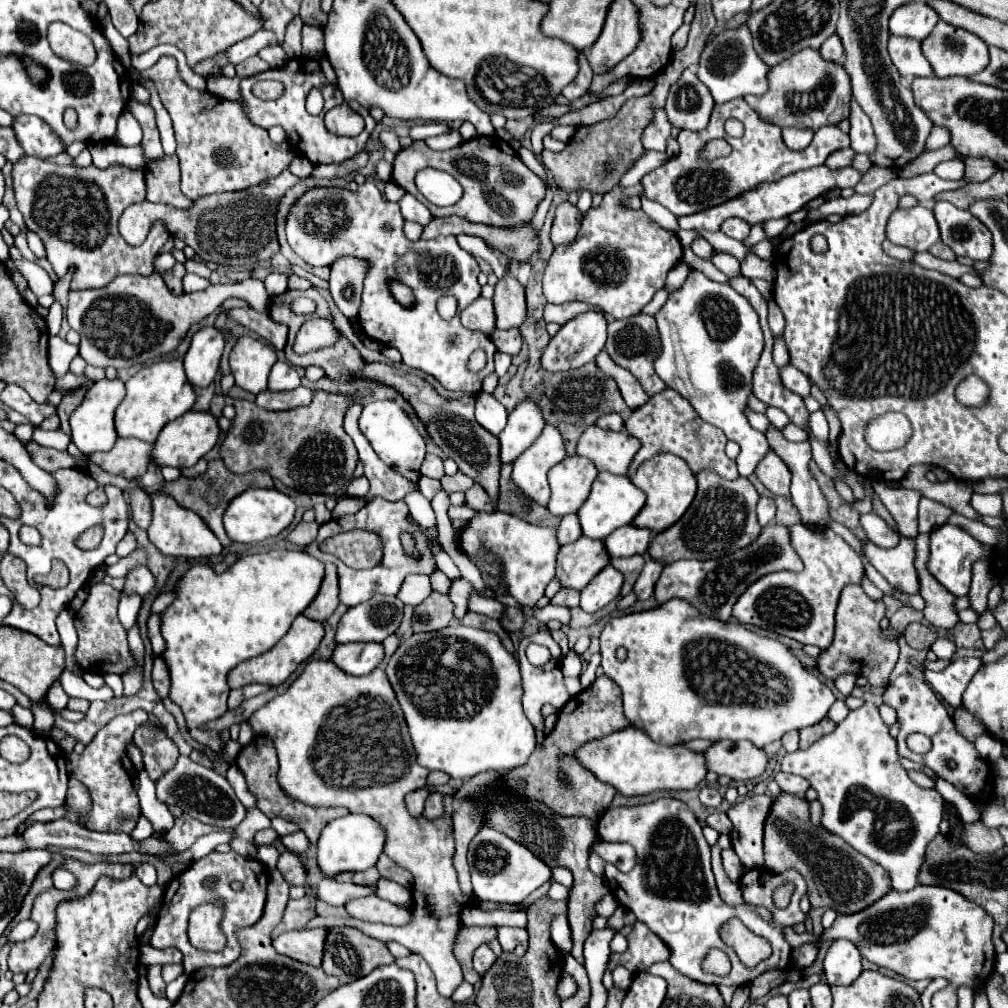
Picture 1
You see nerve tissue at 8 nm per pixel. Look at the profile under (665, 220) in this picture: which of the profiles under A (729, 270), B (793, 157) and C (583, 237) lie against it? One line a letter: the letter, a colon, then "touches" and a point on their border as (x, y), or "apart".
A: apart
B: touches (660, 204)
C: touches (656, 222)

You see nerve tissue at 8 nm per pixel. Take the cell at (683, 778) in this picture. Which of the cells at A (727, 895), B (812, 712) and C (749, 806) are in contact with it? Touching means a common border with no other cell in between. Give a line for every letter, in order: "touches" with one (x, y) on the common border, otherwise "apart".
A: apart
B: touches (651, 738)
C: apart

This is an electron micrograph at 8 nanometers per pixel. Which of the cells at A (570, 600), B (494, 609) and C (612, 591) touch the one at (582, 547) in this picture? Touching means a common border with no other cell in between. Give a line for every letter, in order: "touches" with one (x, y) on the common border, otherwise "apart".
A: touches (571, 588)
B: apart
C: touches (593, 577)

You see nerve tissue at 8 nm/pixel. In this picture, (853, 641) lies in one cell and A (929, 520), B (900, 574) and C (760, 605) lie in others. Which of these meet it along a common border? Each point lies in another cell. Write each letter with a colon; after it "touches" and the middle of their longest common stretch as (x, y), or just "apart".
A: apart
B: apart
C: touches (835, 611)

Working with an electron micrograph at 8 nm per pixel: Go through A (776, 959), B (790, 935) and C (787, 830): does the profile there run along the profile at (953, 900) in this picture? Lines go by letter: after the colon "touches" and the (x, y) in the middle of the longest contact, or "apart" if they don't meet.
A: touches (790, 956)
B: touches (806, 942)
C: touches (867, 907)

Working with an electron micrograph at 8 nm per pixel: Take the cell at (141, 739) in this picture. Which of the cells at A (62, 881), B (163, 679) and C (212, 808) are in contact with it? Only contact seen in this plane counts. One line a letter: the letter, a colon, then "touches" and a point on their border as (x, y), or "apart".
A: apart
B: apart
C: touches (167, 769)

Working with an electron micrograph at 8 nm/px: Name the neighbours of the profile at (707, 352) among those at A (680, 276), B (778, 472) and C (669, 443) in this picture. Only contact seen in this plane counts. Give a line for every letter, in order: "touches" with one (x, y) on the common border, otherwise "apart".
A: touches (682, 284)
B: touches (760, 460)
C: touches (697, 413)

